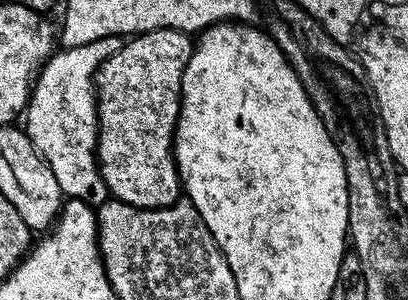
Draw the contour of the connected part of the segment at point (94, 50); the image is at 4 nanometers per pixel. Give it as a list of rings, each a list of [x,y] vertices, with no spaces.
[[[108,35],[107,38],[96,39],[95,42],[89,42],[84,46],[64,47],[59,49],[57,54],[53,56],[51,54],[38,71],[29,103],[26,105],[27,122],[23,124],[24,129],[42,160],[55,175],[62,195],[68,199],[81,200],[94,208],[101,207],[109,198],[108,188],[102,180],[96,160],[98,140],[96,72],[106,58],[111,54],[117,54],[123,48],[125,41],[122,35]]]

